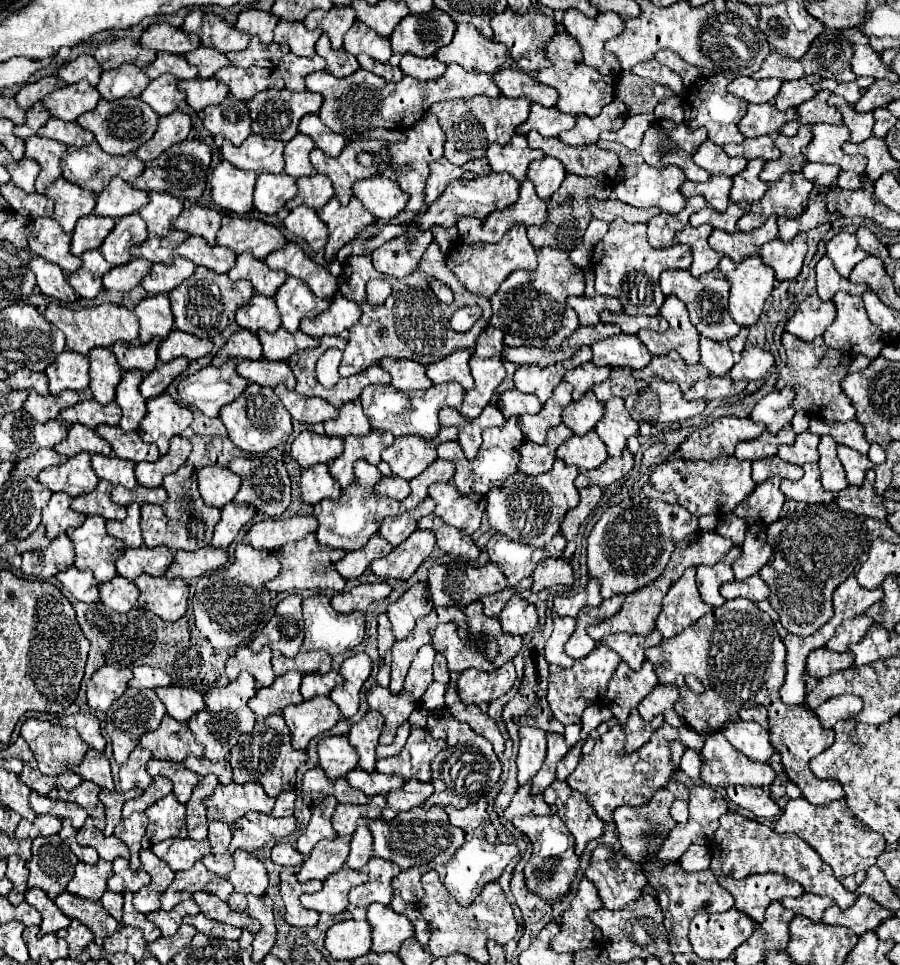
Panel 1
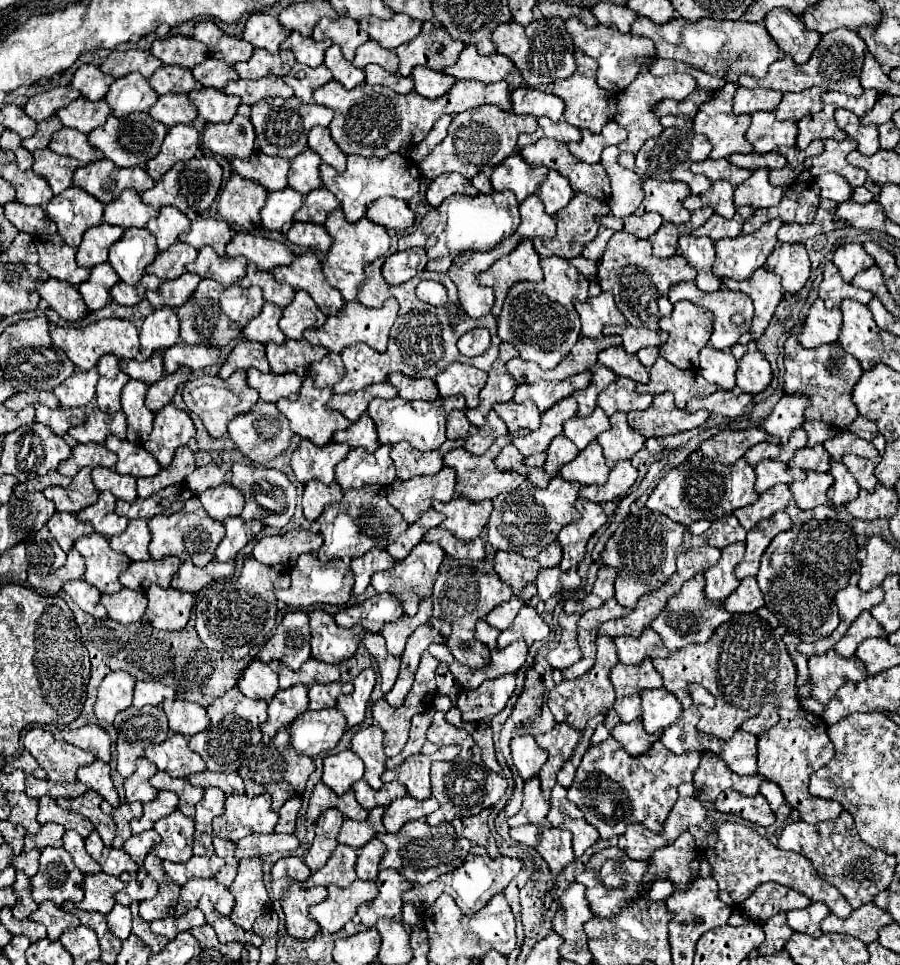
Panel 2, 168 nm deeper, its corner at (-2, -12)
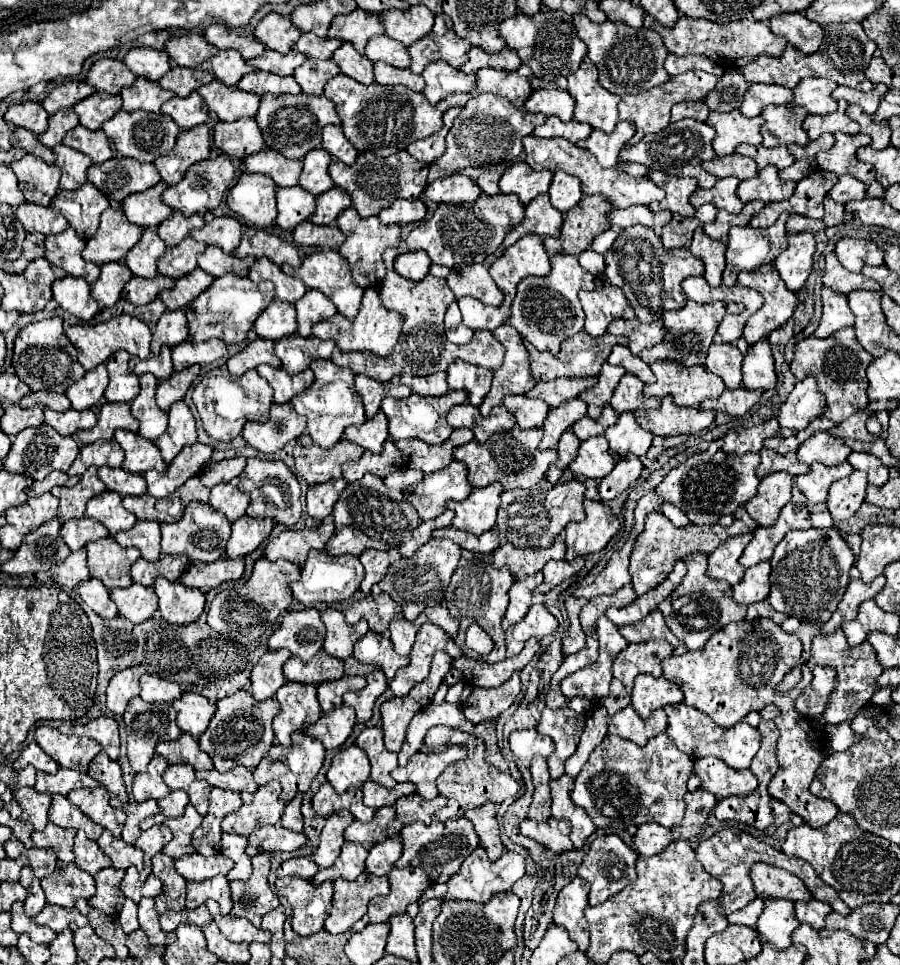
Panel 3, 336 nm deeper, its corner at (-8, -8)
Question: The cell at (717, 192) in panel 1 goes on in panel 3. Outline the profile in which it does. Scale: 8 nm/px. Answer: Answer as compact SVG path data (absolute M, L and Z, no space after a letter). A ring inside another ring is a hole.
M721 178L717 180L717 184L709 190L703 190L703 188L697 188L695 194L689 198L689 202L699 208L707 202L715 204L717 208L723 208L727 212L733 212L733 214L739 214L743 210L743 202L739 200L737 196L737 186L739 186L739 180L737 178Z

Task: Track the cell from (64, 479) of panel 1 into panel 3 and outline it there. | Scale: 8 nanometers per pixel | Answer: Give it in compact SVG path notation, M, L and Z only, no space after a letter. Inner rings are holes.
M91 466L87 468L87 472L81 476L81 480L67 488L67 486L55 486L51 490L53 496L59 498L59 520L65 522L69 518L83 518L85 516L85 504L105 492L105 484L97 478L97 468Z

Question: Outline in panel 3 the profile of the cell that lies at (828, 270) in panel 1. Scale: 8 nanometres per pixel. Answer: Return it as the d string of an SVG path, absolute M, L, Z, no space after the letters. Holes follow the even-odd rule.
M833 252L827 254L825 260L827 260L827 266L825 266L823 284L827 288L831 288L833 292L849 294L853 290L871 290L871 292L881 290L875 280L867 280L863 274L855 274L855 272L849 272L847 268L843 268Z

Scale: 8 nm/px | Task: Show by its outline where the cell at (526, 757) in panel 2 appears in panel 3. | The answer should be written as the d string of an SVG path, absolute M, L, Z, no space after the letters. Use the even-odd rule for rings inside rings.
M515 730L509 736L511 752L525 764L529 766L533 756L543 756L549 758L553 752L553 740L549 736L539 734L537 730Z

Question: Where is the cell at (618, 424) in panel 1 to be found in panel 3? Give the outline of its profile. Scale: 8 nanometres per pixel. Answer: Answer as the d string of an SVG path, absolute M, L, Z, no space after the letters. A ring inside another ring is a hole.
M623 412L617 420L615 426L609 426L605 432L605 438L609 440L609 454L613 456L615 462L627 458L629 454L633 456L645 456L647 450L651 448L653 434L643 430L633 412Z

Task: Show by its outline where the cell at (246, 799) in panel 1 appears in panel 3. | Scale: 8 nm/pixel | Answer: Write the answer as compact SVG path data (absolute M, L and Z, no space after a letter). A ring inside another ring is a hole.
M279 782L259 786L253 794L243 792L243 806L237 812L231 812L223 818L223 832L249 836L255 828L261 828L265 824L277 824L285 810L285 804L279 802L279 792Z

